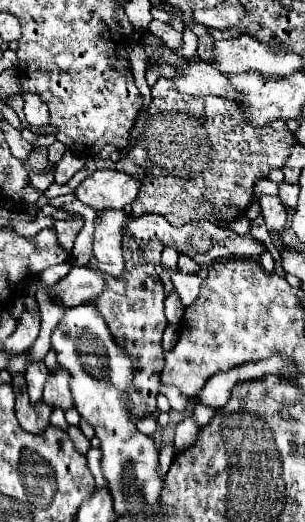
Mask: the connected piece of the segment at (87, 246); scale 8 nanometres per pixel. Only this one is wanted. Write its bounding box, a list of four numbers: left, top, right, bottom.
[61,201,96,266]

